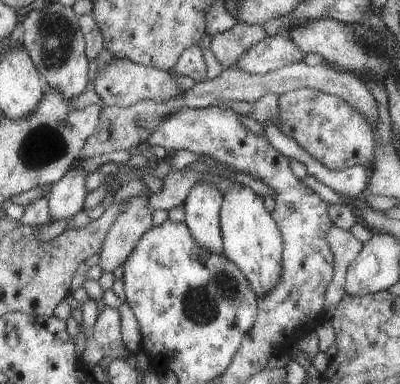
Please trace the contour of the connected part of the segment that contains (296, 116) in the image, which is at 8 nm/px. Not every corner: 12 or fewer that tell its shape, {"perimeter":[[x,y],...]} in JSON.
{"perimeter":[[339,96],[279,97],[283,135],[330,171],[375,163],[374,128]]}

